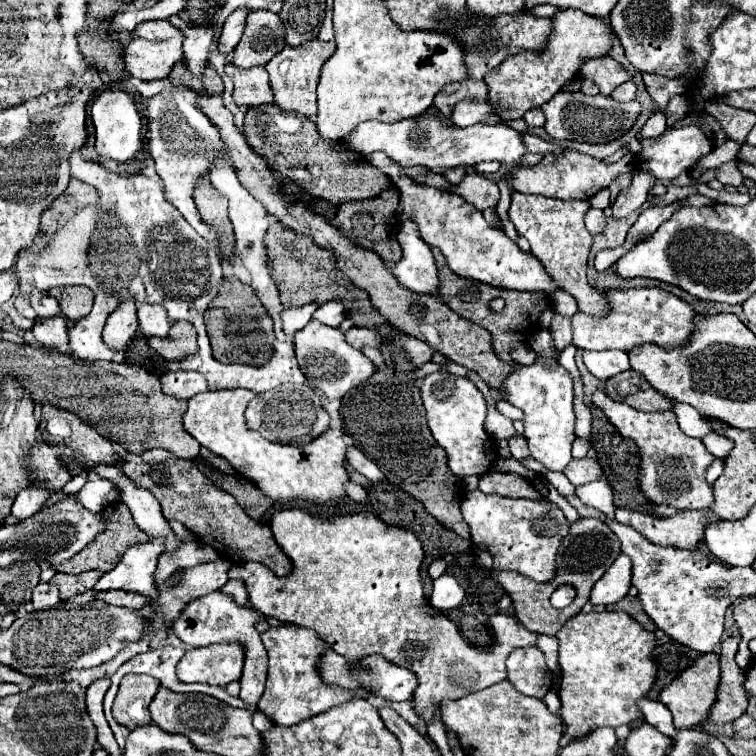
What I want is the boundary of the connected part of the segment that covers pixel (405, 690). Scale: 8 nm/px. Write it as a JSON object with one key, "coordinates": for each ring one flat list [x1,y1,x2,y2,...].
{"coordinates":[[380,655,366,657,366,667,358,663,354,671,362,687,372,691,374,695,384,697,386,701,412,701,414,699,418,677,404,667,396,667,384,661]]}

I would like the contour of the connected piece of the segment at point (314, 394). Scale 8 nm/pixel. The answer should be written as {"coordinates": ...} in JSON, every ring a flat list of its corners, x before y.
{"coordinates":[[280,385,272,391,258,393,248,409,246,423,250,429,258,431,264,439,272,443,286,443,302,447,318,439,328,429,328,413,322,407,320,393,308,385]]}

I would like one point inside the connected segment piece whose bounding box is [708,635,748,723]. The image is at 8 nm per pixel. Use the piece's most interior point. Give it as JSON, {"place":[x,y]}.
{"place":[732,701]}

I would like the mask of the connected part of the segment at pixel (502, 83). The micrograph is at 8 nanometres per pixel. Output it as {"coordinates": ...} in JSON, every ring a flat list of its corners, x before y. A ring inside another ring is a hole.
{"coordinates":[[562,9,554,17,554,31,542,53,524,51,512,59,506,59,496,71,484,77,488,97,500,103,504,119,522,119,522,115,534,107,552,99,566,81,578,77,578,67,592,57,604,57,610,51,610,27,596,17,584,15,576,9]]}

